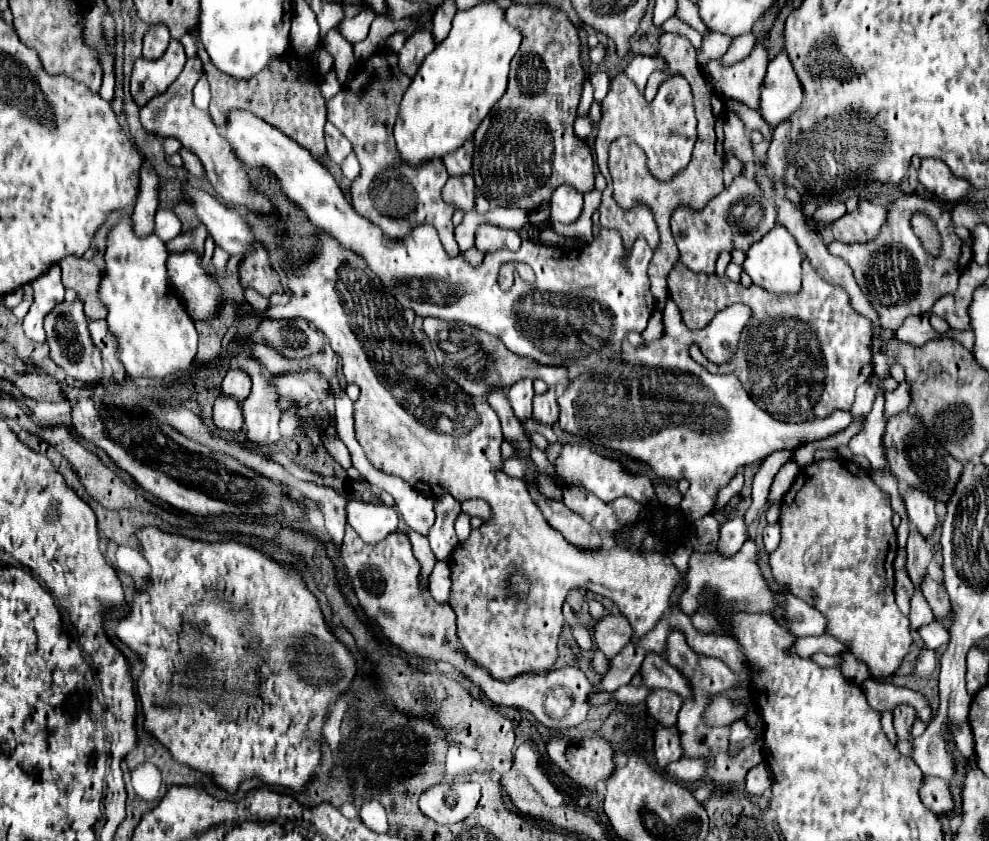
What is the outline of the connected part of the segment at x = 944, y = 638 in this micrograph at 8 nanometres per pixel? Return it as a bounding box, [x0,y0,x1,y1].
[918,620,948,650]

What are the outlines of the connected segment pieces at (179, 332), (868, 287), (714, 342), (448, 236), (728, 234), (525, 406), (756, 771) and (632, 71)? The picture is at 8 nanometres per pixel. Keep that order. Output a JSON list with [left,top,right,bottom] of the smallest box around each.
[[100,220,198,378],[828,194,972,330],[558,298,852,520],[328,52,458,256],[670,176,776,274],[508,380,534,420],[746,762,772,796],[624,56,666,90]]

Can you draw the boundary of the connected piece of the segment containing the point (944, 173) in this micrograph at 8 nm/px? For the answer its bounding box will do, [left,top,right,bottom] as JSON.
[918,158,972,202]

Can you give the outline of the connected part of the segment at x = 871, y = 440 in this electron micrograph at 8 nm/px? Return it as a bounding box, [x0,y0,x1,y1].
[848,388,886,470]

